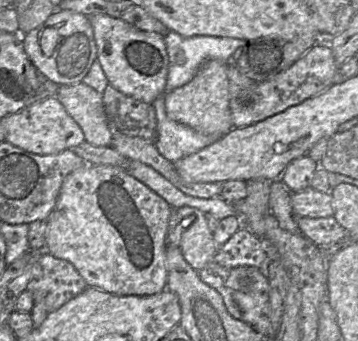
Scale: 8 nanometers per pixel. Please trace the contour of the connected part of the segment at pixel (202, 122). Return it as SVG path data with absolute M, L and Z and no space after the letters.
M216 59L206 61L189 83L165 95L167 117L204 135L226 135L234 127L229 108L227 70L228 63Z

